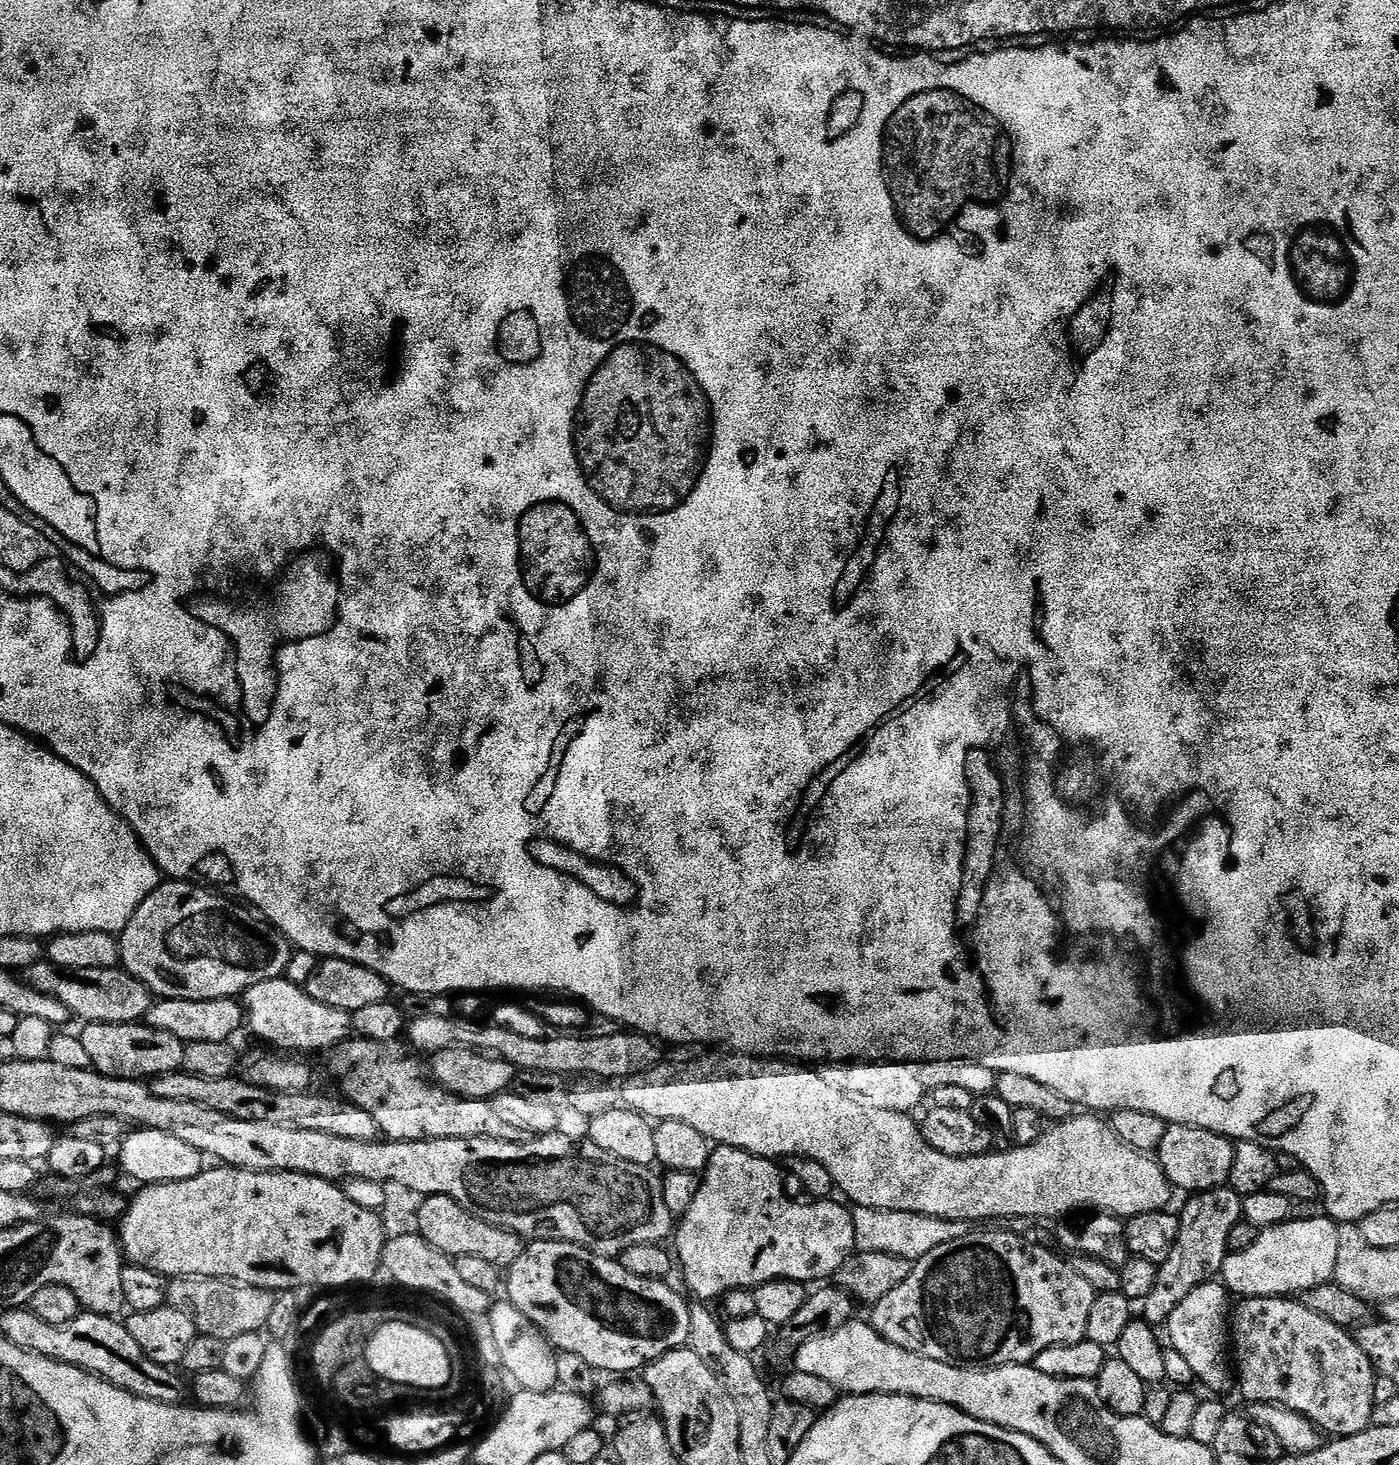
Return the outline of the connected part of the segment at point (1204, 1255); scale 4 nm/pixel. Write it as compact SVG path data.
M1227 1186L1195 1193L1189 1200L1179 1213L1178 1240L1166 1262L1159 1265L1158 1282L1142 1302L1143 1319L1153 1326L1165 1325L1187 1294L1198 1285L1209 1283L1221 1271L1229 1253L1230 1229L1243 1217L1243 1197Z

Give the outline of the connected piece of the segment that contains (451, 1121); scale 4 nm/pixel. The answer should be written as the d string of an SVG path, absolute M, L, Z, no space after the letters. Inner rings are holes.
M359 1038L343 1040L326 1056L333 1078L340 1083L343 1099L366 1110L366 1114L374 1118L377 1129L389 1140L441 1140L471 1136L489 1136L492 1140L515 1144L525 1144L529 1140L528 1133L502 1122L502 1118L494 1114L494 1106L489 1101L462 1098L441 1088L429 1079L425 1065L423 1068L415 1058L403 1043L387 1044Z

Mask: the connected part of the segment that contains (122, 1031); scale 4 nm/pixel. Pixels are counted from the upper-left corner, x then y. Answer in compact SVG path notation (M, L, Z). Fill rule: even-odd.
M147 1022L135 1024L89 1024L85 1023L78 1035L82 1047L90 1054L95 1071L110 1078L147 1081L182 1069L185 1043L174 1038L166 1030L154 1030Z

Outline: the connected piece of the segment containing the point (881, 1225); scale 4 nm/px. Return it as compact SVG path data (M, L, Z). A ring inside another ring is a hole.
M857 1207L851 1209L851 1214L854 1238L859 1251L880 1251L882 1254L901 1256L913 1262L930 1254L930 1250L946 1246L946 1242L954 1242L954 1238L962 1238L974 1230L971 1220L943 1220L909 1212L883 1212L873 1208Z

